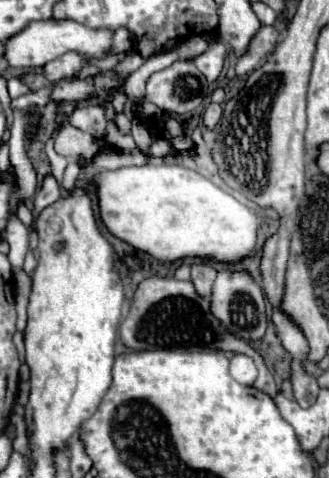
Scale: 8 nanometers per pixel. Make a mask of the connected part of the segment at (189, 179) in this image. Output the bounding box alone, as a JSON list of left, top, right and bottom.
[94,163,260,263]

